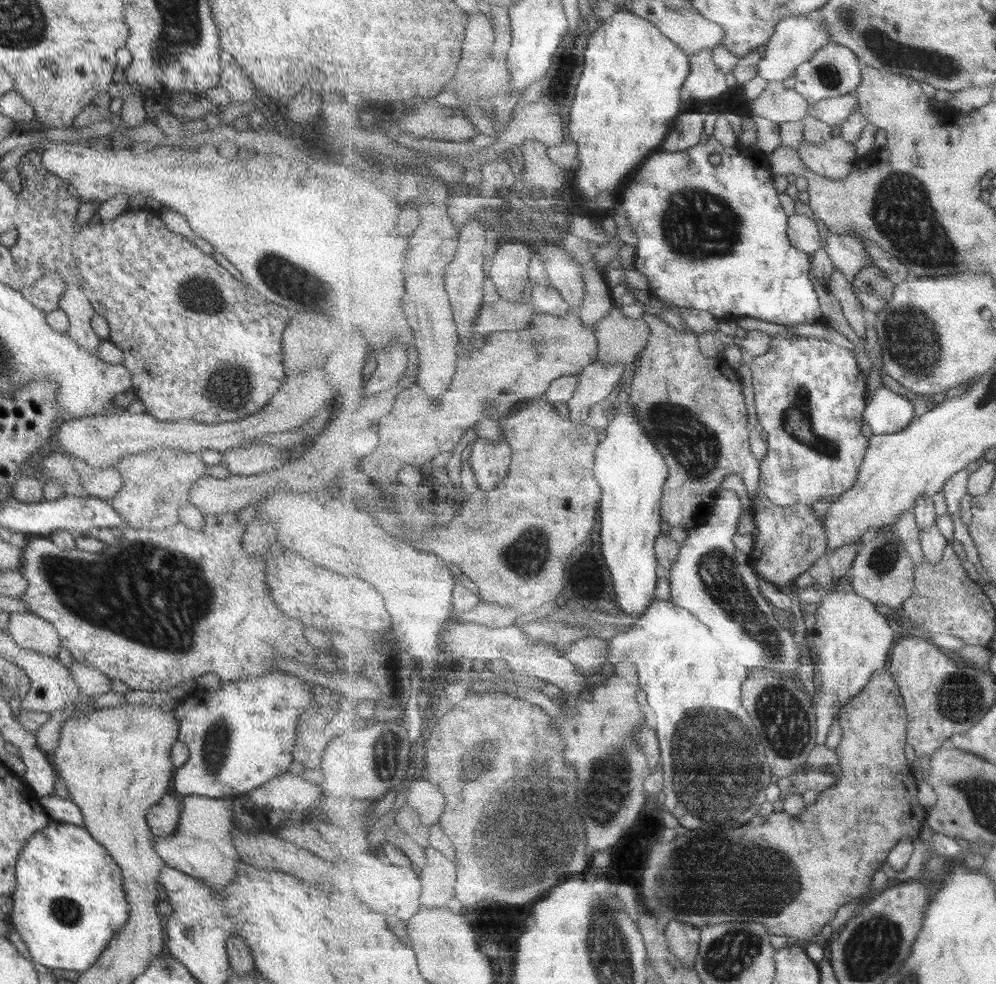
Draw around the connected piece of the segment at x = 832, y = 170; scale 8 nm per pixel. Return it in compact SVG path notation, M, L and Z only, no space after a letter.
M841 136L823 144L804 142L798 151L809 170L835 181L851 175L860 159L855 152L855 145Z

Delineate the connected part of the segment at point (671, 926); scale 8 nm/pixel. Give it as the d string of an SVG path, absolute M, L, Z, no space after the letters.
M669 920L665 929L670 951L680 958L687 968L694 968L702 940L699 926L680 920Z

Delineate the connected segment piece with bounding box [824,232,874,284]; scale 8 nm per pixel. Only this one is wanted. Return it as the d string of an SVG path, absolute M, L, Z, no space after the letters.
M828 232L824 249L829 253L834 266L843 272L851 284L865 265L874 264L866 251L866 246L857 235Z

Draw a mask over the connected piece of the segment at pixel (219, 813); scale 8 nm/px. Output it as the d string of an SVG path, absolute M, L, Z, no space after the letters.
M185 796L181 800L181 811L176 831L167 838L154 841L153 848L169 866L187 876L200 880L210 888L212 894L222 894L226 884L238 873L240 856L232 845L232 798L215 800L201 796Z

